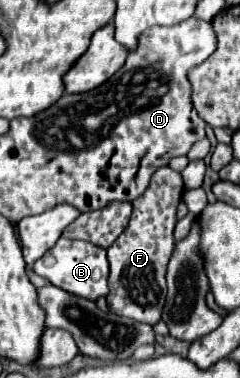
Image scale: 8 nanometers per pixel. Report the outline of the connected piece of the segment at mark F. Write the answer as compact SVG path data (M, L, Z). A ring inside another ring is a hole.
M159 167L159 171L151 175L147 191L133 201L133 215L129 225L119 235L119 239L107 249L107 259L111 267L107 305L111 313L143 321L149 325L161 321L161 311L167 295L165 269L175 247L173 227L177 223L175 213L181 201L181 193L183 193L181 175L171 167Z

